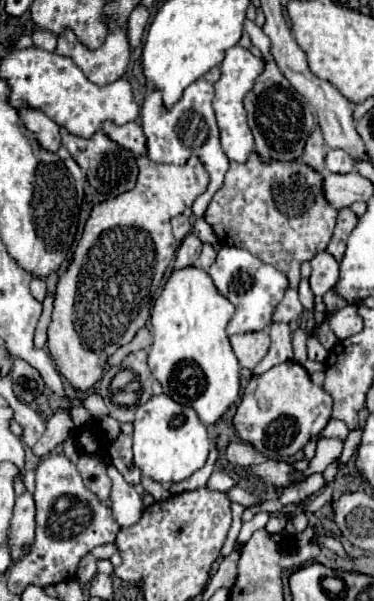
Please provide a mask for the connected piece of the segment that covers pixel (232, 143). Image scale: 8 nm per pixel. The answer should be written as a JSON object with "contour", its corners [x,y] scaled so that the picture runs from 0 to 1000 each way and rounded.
{"contour":[[[626,75],[620,82],[604,85],[604,95],[588,108],[588,131],[572,138],[572,185],[578,185],[578,201],[583,201],[583,215],[588,215],[588,238],[599,255],[610,258],[610,265],[652,271],[663,265],[663,258],[679,248],[679,231],[674,231],[674,218],[663,211],[663,198],[652,191],[652,158],[663,151],[674,151],[695,118],[706,118],[706,101],[695,95],[679,95],[663,82]]]}

